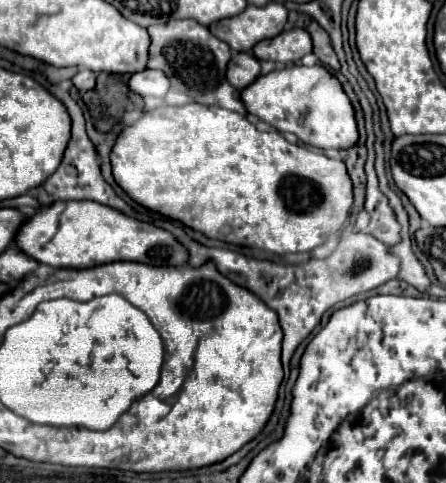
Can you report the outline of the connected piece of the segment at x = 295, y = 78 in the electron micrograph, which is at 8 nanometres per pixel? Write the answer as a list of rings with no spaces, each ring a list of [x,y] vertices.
[[[300,57],[296,63],[288,63],[288,65],[271,61],[276,64],[273,71],[270,71],[268,75],[260,75],[252,85],[248,85],[246,89],[240,91],[246,111],[260,117],[266,123],[270,123],[278,131],[294,133],[306,145],[312,145],[318,149],[330,149],[330,147],[332,149],[350,149],[358,141],[358,127],[356,127],[354,109],[352,109],[348,95],[344,93],[340,81],[334,75],[330,75],[322,65],[304,67],[300,62],[302,58]]]

